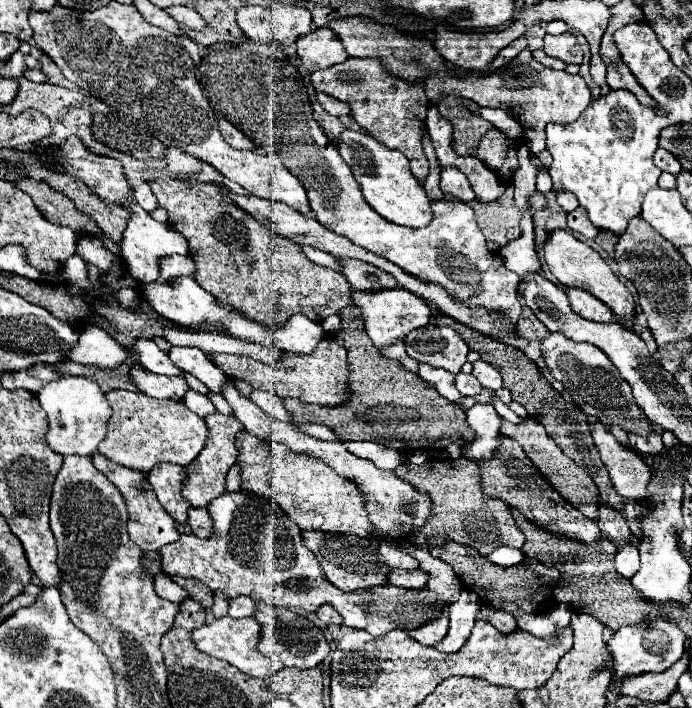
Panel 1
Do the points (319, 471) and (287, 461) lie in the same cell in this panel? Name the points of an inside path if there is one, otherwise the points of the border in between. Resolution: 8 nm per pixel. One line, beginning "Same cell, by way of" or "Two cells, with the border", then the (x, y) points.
Same cell, by way of (302, 471)

